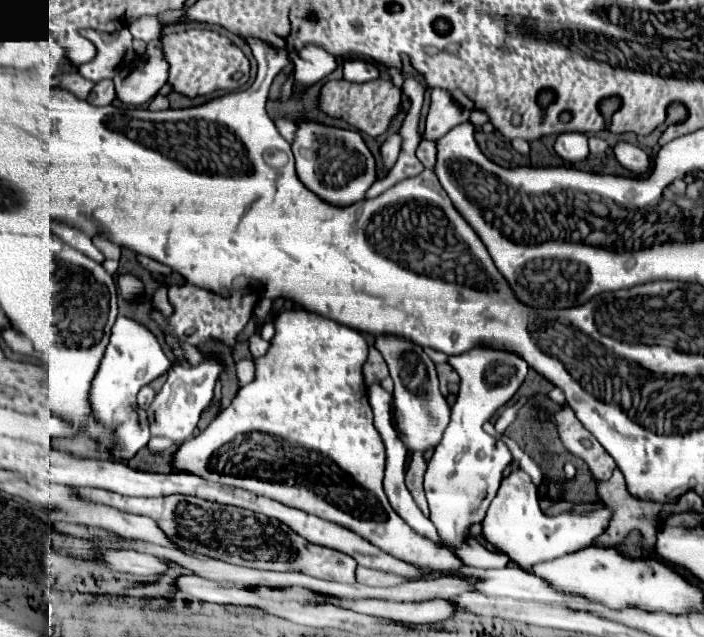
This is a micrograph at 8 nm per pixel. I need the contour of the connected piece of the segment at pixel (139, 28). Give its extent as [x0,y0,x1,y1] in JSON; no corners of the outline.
[129,16,167,42]

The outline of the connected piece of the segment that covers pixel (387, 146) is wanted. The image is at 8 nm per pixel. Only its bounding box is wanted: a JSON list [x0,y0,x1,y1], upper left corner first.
[381,134,401,170]

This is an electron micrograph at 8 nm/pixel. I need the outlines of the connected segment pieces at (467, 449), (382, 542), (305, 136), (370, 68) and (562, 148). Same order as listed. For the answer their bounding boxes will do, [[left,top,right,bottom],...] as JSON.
[[425,348,529,568],[171,310,461,570],[293,122,377,206],[343,58,379,82],[555,132,589,162]]

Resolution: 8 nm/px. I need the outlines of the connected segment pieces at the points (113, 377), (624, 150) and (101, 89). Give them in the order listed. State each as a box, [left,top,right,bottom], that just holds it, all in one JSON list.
[[91,318,171,458],[615,142,649,174],[87,80,115,106]]

